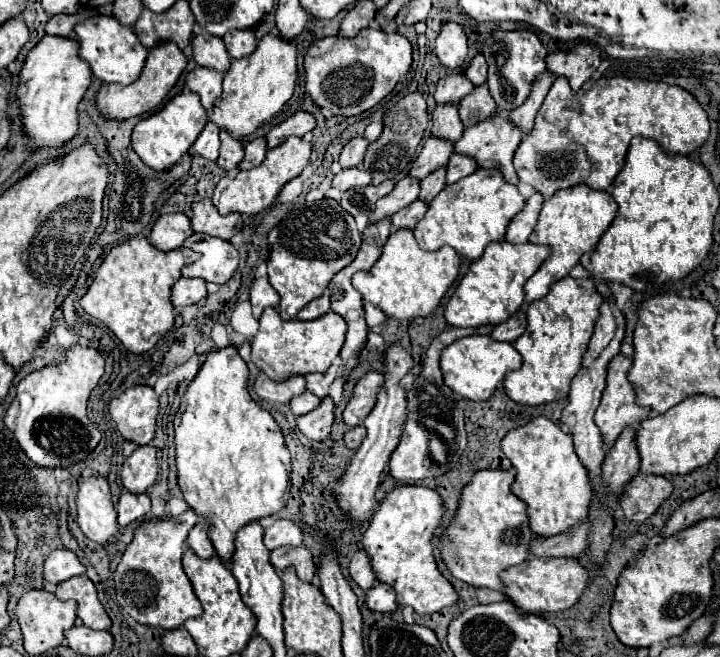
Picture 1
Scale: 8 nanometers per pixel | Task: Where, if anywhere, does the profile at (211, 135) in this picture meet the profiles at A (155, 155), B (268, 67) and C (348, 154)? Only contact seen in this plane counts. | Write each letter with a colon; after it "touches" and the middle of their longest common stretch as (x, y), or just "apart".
A: touches (199, 133)
B: touches (215, 124)
C: apart

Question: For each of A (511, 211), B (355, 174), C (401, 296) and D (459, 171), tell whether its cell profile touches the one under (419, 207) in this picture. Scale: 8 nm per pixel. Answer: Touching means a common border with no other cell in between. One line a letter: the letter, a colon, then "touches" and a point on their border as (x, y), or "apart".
A: touches (422, 218)
B: apart
C: touches (403, 229)
D: apart

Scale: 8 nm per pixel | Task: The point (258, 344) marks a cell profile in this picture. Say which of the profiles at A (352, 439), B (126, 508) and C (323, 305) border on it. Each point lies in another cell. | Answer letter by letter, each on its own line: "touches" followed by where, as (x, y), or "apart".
A: apart
B: apart
C: touches (314, 318)

